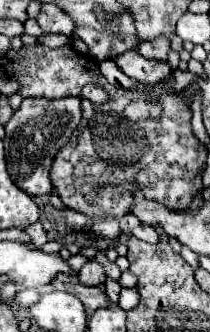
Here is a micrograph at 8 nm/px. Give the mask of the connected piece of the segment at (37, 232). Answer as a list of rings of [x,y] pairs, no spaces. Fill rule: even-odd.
[[[39,221],[33,223],[33,225],[29,225],[29,227],[25,229],[25,233],[31,237],[31,241],[33,241],[39,249],[47,243],[47,235],[45,235],[45,231],[43,231],[43,227],[41,227]]]

